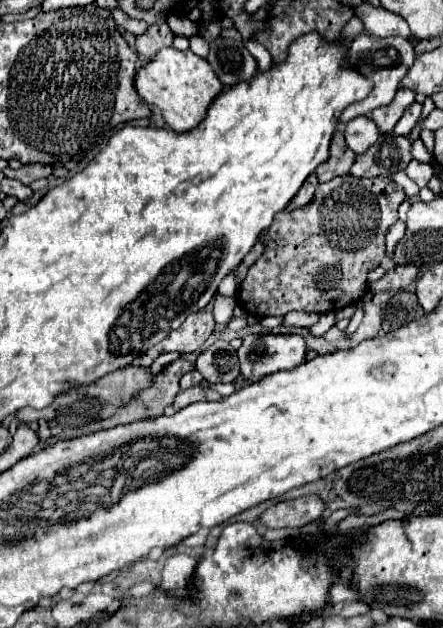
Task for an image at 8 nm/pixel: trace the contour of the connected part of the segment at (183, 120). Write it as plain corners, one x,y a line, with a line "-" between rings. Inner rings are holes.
174,47
160,49
146,67
140,67
134,77
134,87
148,105
160,109
166,125
174,131
190,131
196,127
206,115
212,99
222,91
220,79
206,59
194,55
192,51
178,51

